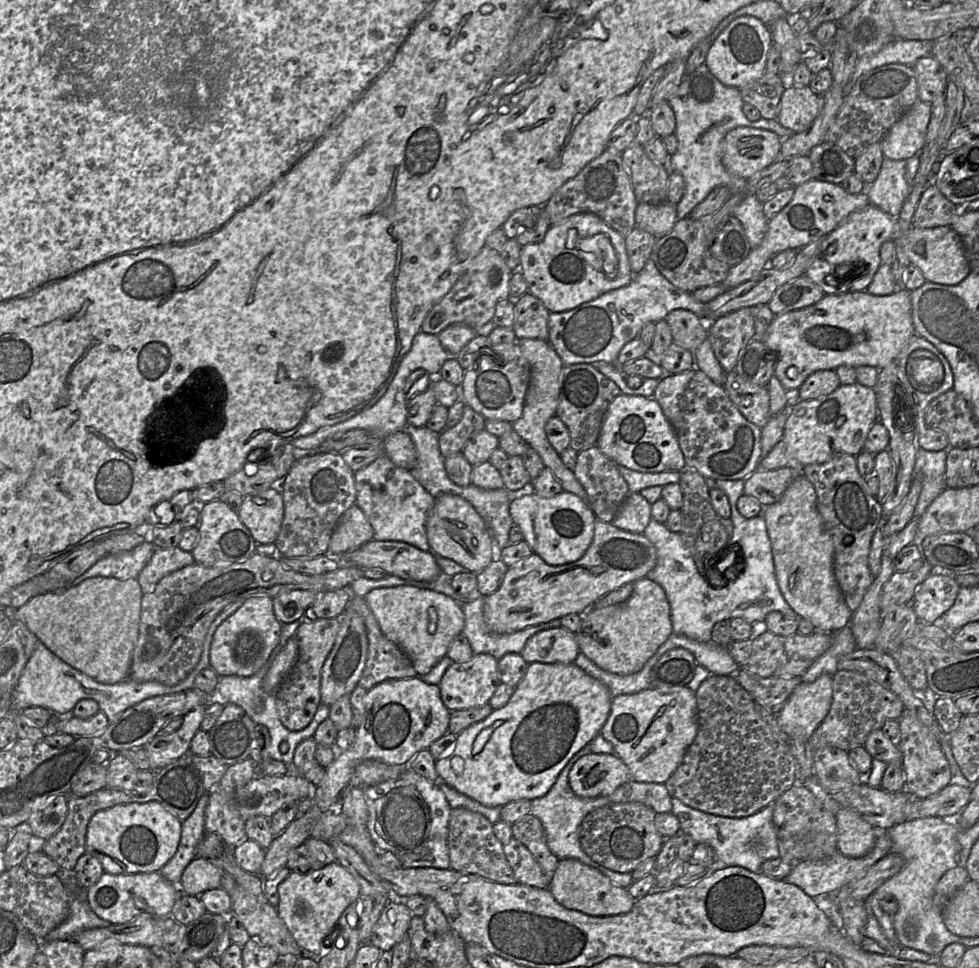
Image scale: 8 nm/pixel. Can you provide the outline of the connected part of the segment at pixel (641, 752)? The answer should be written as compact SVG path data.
M687 686L674 691L648 688L612 698L609 717L601 735L614 747L637 782L665 784L681 764L698 731L697 700Z

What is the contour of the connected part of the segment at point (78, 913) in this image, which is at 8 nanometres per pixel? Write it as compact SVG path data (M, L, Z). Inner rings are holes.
M85 891L85 899L70 897L69 910L67 919L51 930L45 941L71 939L83 930L111 925L111 922L99 918L91 910L87 902L87 891Z

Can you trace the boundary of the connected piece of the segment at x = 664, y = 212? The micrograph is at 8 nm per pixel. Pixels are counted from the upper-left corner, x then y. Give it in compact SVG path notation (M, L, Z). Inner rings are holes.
M668 201L658 204L637 204L635 211L636 227L654 235L656 238L668 234L677 220L676 206Z

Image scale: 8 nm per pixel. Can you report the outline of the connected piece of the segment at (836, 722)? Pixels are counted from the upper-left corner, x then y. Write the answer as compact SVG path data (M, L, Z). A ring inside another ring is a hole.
M838 670L832 677L832 702L828 714L808 739L812 751L834 746L846 752L863 746L868 735L888 720L898 720L905 706L901 699L866 675Z

